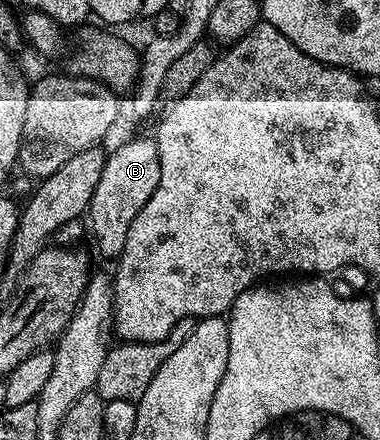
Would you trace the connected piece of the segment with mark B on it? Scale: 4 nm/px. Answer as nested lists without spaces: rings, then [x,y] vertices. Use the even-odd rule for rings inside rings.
[[[151,136],[124,141],[113,153],[107,154],[106,167],[102,167],[102,179],[98,179],[98,187],[94,187],[94,199],[86,214],[91,236],[92,233],[96,236],[96,245],[102,256],[119,258],[126,247],[130,223],[134,223],[134,215],[146,207],[146,199],[154,195],[154,187],[158,187],[159,178],[158,147]]]

